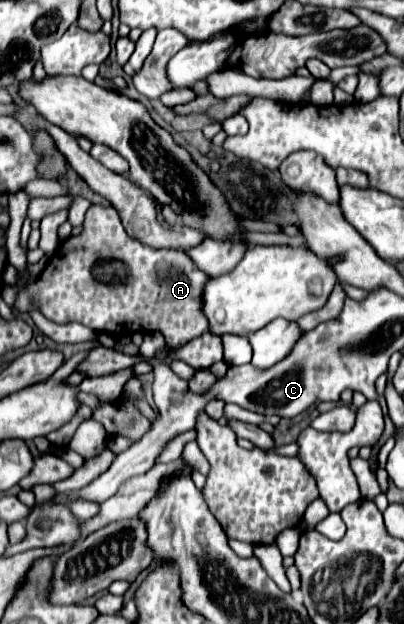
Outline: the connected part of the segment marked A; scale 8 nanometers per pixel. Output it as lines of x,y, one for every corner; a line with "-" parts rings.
90,206
82,232
58,246
34,284
18,290
16,308
22,312
38,310
56,324
80,322
96,332
98,322
128,322
132,332
160,330
168,344
178,344
190,342
208,330
208,322
202,318
202,286
206,282
208,274
202,274
202,270
198,270
182,250
154,250
126,234
120,216
112,206

